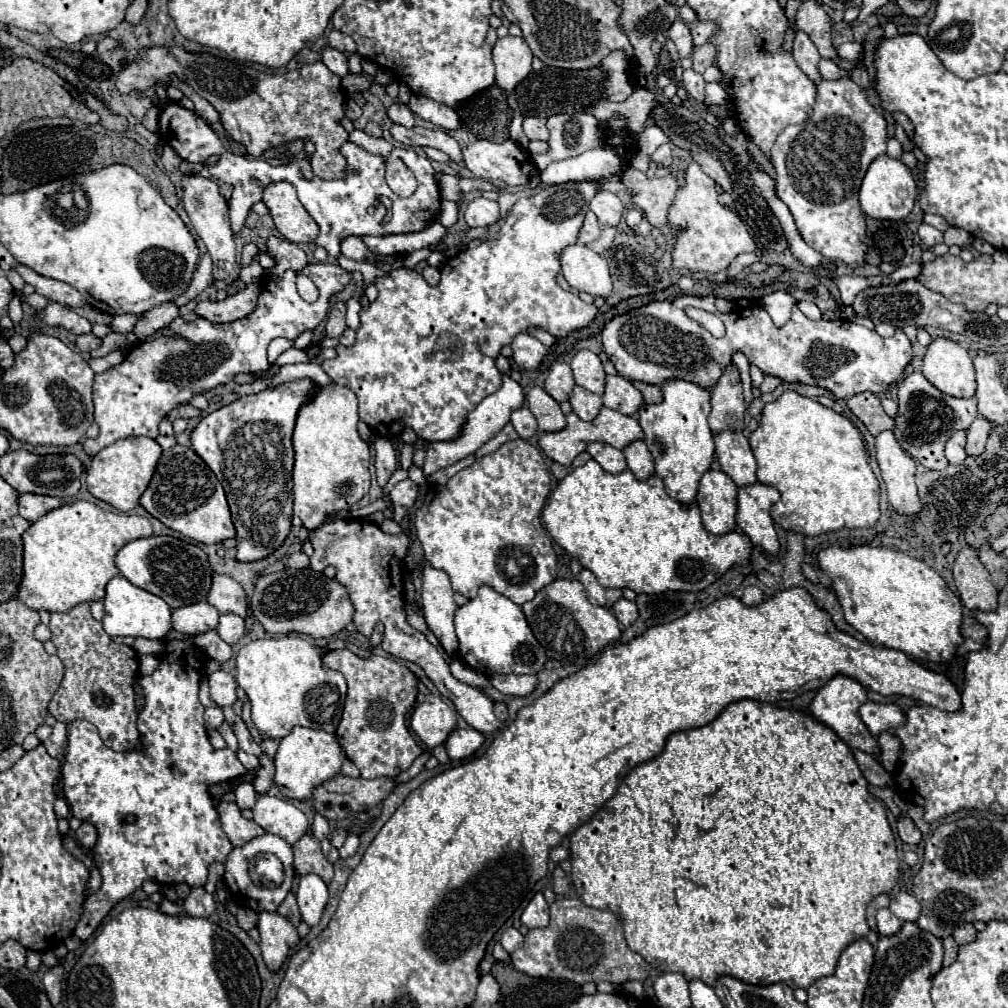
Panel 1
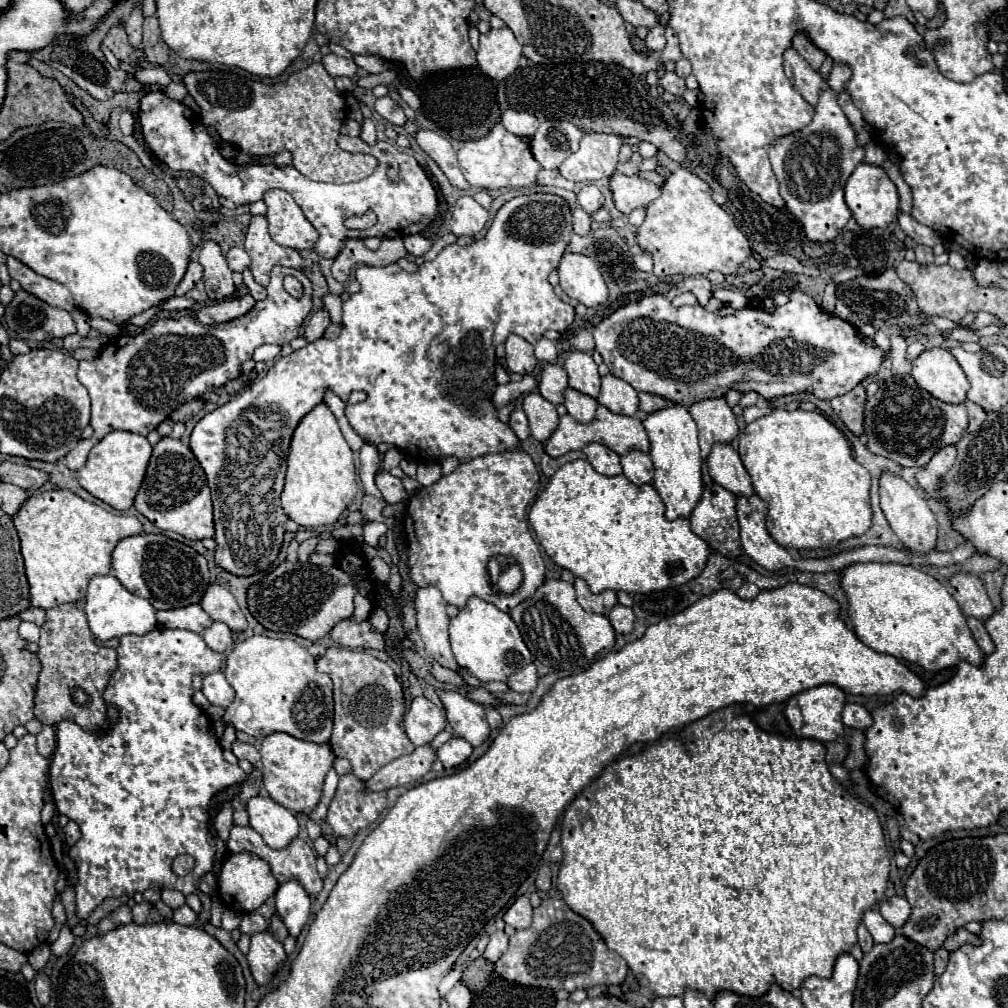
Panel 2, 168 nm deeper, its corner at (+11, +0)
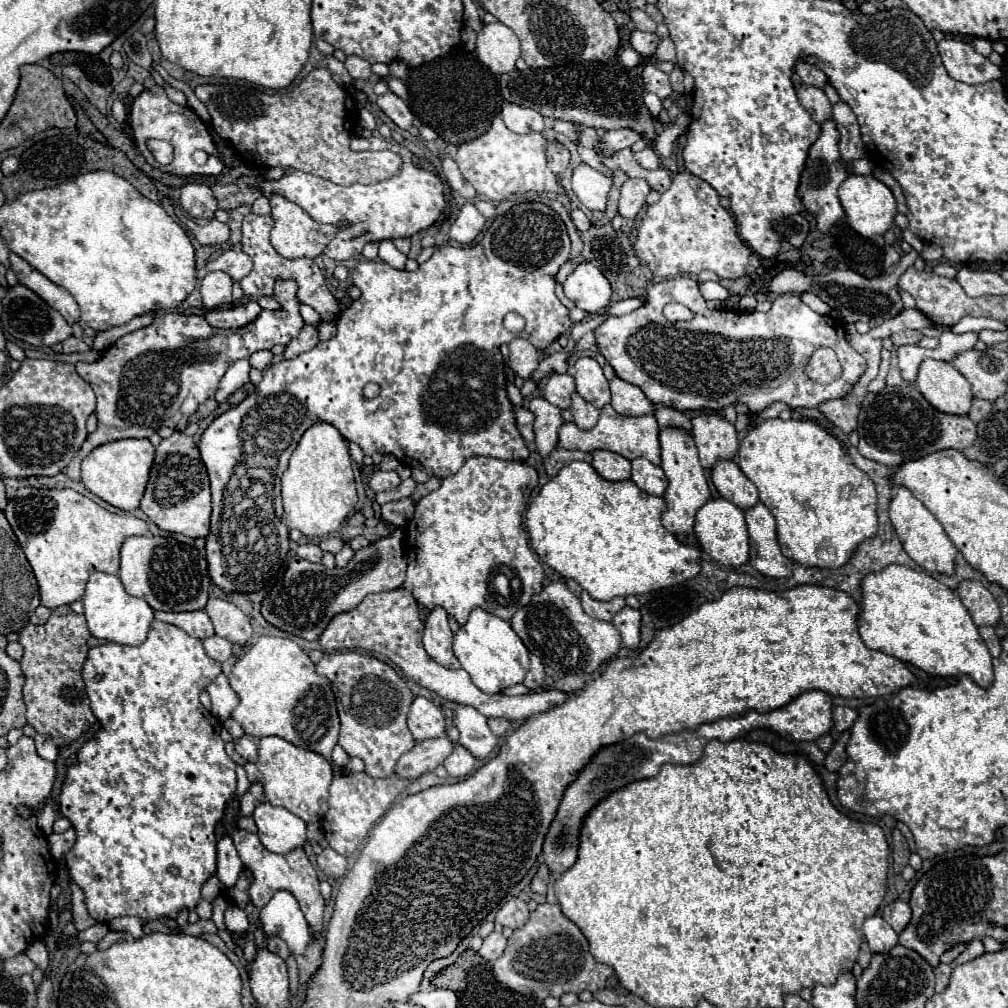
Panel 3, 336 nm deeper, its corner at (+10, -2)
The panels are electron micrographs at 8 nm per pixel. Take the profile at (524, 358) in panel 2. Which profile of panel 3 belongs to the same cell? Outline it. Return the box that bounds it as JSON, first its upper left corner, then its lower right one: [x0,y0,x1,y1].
[509,337,539,379]

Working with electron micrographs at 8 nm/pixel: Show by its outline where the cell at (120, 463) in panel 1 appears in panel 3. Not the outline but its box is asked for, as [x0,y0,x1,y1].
[81,439,155,511]

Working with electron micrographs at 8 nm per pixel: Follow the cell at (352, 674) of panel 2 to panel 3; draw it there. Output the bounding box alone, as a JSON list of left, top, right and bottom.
[317,651,415,777]

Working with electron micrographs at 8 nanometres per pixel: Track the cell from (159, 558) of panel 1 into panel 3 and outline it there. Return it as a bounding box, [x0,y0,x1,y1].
[119,535,211,611]

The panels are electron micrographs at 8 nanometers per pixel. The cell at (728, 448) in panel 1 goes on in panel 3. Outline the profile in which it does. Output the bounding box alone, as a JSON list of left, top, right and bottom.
[711,459,759,509]

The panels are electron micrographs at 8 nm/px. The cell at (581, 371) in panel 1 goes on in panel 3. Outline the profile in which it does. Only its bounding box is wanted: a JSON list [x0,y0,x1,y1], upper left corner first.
[573,357,611,409]

